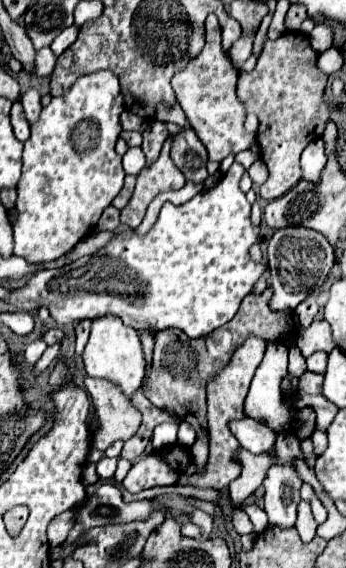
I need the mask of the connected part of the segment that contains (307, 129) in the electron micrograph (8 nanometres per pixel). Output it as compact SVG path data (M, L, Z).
M285 31L283 37L267 41L257 67L249 73L239 73L237 97L243 101L247 113L259 117L257 141L261 145L261 159L269 167L269 179L261 185L259 193L263 199L277 199L299 183L301 151L321 137L329 121L329 107L323 99L325 83L327 75L317 69L317 53L301 31Z

